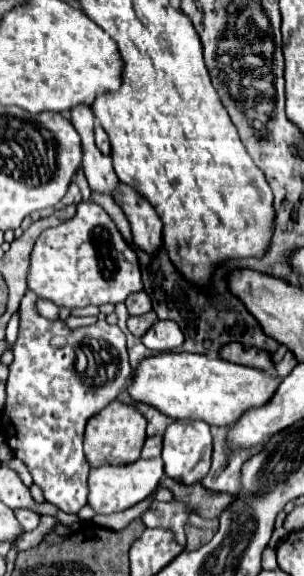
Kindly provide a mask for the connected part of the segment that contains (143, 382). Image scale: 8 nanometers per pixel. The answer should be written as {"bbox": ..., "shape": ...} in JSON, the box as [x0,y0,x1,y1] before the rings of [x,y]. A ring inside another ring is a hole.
{"bbox":[127,351,281,427],"shape":[[[165,351],[139,363],[127,391],[133,401],[147,403],[171,419],[199,419],[209,425],[229,427],[245,409],[267,403],[279,383],[281,379],[277,377],[267,377],[257,369],[233,365],[219,357],[209,359],[199,353]]]}

